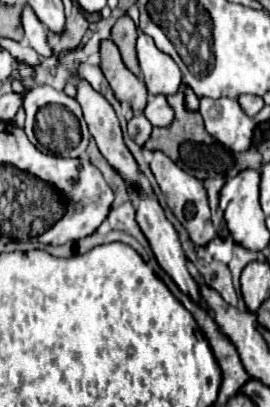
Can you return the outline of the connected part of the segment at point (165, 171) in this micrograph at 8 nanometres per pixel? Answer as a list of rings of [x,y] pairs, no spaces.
[[[154,151],[154,159],[150,161],[150,169],[166,197],[166,203],[168,207],[172,209],[172,213],[176,215],[176,219],[186,227],[190,239],[196,243],[196,245],[206,245],[208,241],[212,241],[216,237],[216,231],[212,227],[212,221],[210,221],[210,207],[208,207],[208,197],[206,197],[206,189],[202,187],[202,183],[188,175],[186,171],[182,171],[174,161],[170,161],[162,151]]]

